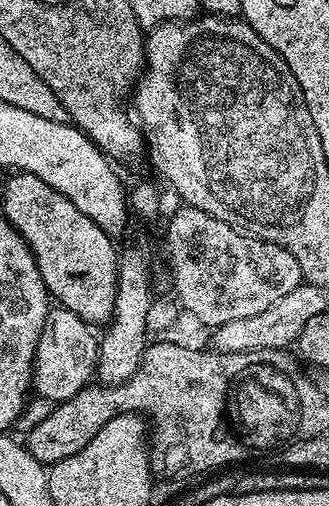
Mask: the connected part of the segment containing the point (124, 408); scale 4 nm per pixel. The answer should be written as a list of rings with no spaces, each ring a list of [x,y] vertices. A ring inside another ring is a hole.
[[[166,341],[150,342],[141,354],[141,364],[135,369],[131,378],[112,385],[84,387],[82,391],[75,393],[75,397],[56,404],[50,415],[43,416],[30,429],[29,439],[27,438],[29,452],[40,463],[46,465],[58,463],[79,453],[79,449],[83,449],[87,441],[91,441],[91,437],[99,433],[99,429],[103,429],[103,425],[107,425],[107,421],[111,421],[116,415],[136,413],[151,424],[149,469],[158,480],[176,480],[182,471],[189,471],[189,467],[206,467],[209,471],[209,463],[218,463],[221,468],[236,464],[241,461],[241,447],[237,447],[237,443],[233,443],[233,439],[225,435],[225,427],[221,427],[221,387],[225,387],[225,379],[229,379],[229,375],[235,375],[243,369],[247,357],[248,351],[239,353],[216,349],[196,351]]]

